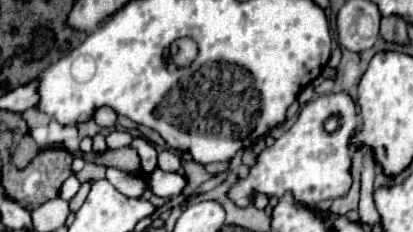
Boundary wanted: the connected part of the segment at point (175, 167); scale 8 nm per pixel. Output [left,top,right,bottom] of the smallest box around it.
[159,151,181,171]

